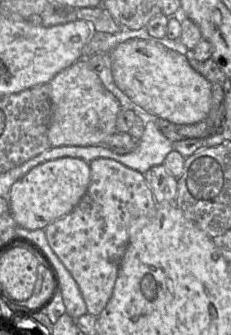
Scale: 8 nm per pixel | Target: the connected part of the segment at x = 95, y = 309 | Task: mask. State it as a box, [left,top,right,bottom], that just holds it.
[44,158,157,317]

